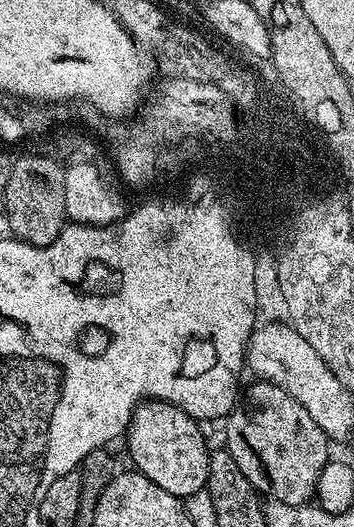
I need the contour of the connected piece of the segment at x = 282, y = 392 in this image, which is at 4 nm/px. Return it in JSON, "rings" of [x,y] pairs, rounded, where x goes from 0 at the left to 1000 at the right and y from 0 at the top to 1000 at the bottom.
{"rings":[[[754,723],[715,729],[638,789],[638,854],[698,909],[720,911],[746,894],[766,945],[845,962],[879,956],[893,943],[898,905],[910,905],[910,890],[932,875],[929,829],[808,738]]]}

